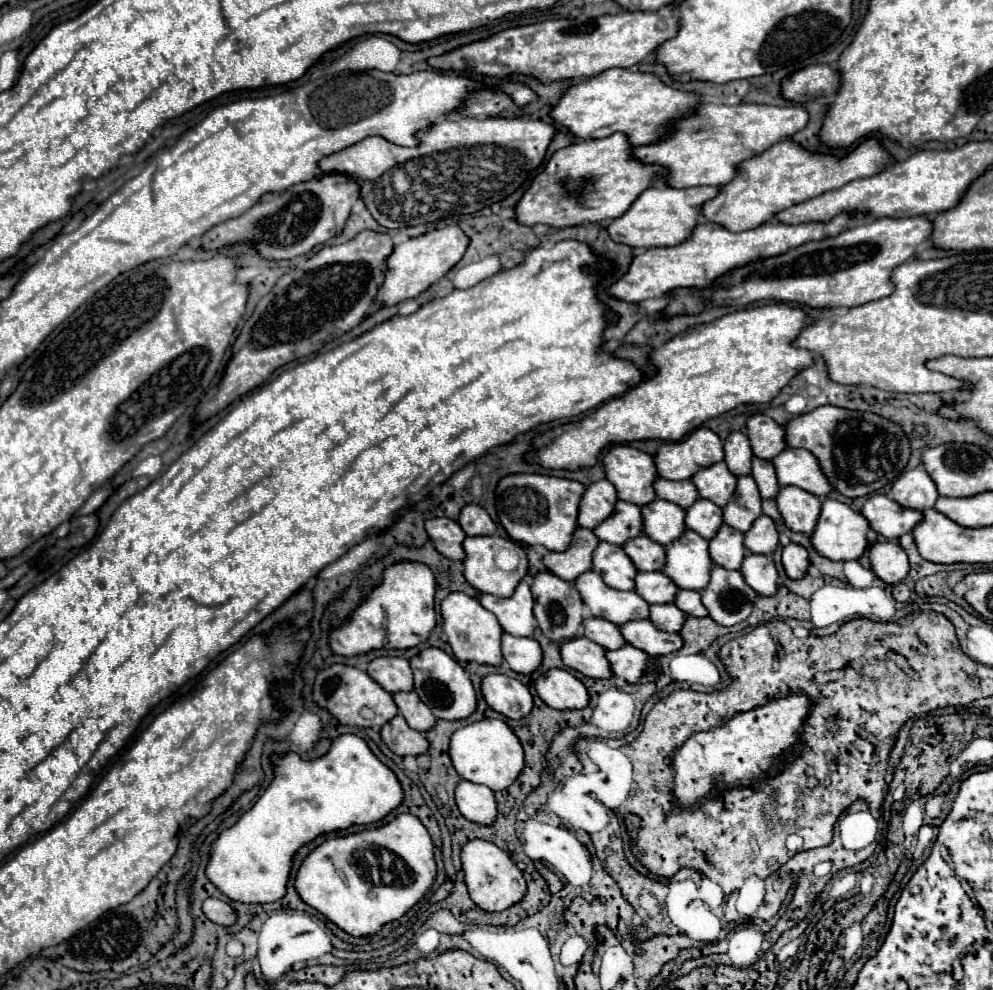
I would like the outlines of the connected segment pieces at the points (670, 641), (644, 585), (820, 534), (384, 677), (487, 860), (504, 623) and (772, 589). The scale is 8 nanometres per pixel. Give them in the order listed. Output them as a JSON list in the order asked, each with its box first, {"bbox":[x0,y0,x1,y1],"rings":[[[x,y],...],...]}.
[{"bbox":[620,620,682,656],"rings":[[[632,620],[620,626],[622,638],[634,648],[644,650],[648,656],[664,656],[678,652],[682,648],[682,638],[678,634],[668,634],[658,628],[650,620]]]},{"bbox":[634,572,678,604],"rings":[[[638,572],[634,582],[636,582],[636,592],[648,604],[672,602],[678,592],[678,586],[662,572]]]},{"bbox":[810,498,870,560],"rings":[[[826,498],[822,502],[822,510],[820,510],[820,516],[818,516],[818,522],[816,522],[816,528],[814,532],[810,534],[810,542],[814,546],[814,550],[824,556],[824,558],[830,558],[830,560],[858,560],[866,546],[868,546],[868,540],[866,540],[866,532],[870,530],[868,526],[868,520],[854,512],[848,504],[844,502],[838,502],[838,500],[830,500]]]},{"bbox":[368,656,414,692],"rings":[[[380,656],[368,664],[368,676],[378,682],[386,692],[408,692],[414,686],[408,660],[396,656]]]},{"bbox":[460,840,526,912],"rings":[[[470,840],[462,846],[460,852],[464,880],[468,886],[468,894],[476,906],[486,912],[500,912],[510,908],[512,904],[520,902],[526,894],[526,880],[520,868],[510,860],[510,856],[500,850],[494,842],[488,840]]]},{"bbox":[478,548,544,636],"rings":[[[528,548],[528,574],[518,582],[514,594],[510,598],[498,598],[492,594],[480,594],[478,602],[490,610],[504,632],[512,634],[512,636],[532,636],[534,632],[534,614],[532,614],[532,606],[534,606],[534,598],[530,594],[530,584],[534,580],[532,572],[534,570],[544,570],[544,564],[536,562],[540,556],[540,552],[536,548]]]},{"bbox":[740,554,778,596],"rings":[[[746,554],[742,560],[740,574],[746,578],[746,584],[756,590],[760,596],[776,594],[778,572],[772,562],[772,556],[764,554]]]}]

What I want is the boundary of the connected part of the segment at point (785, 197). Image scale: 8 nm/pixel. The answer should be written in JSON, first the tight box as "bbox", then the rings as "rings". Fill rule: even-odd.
{"bbox":[702,138,894,232],"rings":[[[866,138],[862,144],[858,144],[852,152],[844,156],[810,152],[794,140],[782,140],[770,150],[742,162],[738,166],[736,178],[722,186],[720,194],[714,200],[702,206],[702,214],[708,222],[720,224],[732,232],[758,228],[760,224],[766,224],[778,212],[794,204],[806,202],[828,190],[840,188],[852,180],[874,176],[892,162],[894,158],[884,150],[884,146],[876,138]]]}

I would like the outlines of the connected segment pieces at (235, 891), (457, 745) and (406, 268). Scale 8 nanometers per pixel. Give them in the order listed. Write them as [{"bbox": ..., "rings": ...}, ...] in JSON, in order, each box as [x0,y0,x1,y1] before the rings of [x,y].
[{"bbox":[206,734,402,904],"rings":[[[342,734],[332,740],[330,750],[314,760],[304,760],[296,752],[274,754],[272,758],[274,778],[256,804],[246,810],[234,826],[222,830],[212,844],[210,860],[206,864],[208,880],[230,900],[244,904],[276,902],[286,894],[286,882],[292,868],[294,852],[306,842],[324,832],[344,830],[352,824],[374,824],[382,820],[390,810],[402,804],[402,788],[396,774],[384,766],[366,746],[366,742],[354,734]]]},{"bbox":[448,718,524,792],"rings":[[[494,718],[472,722],[464,728],[458,728],[450,738],[448,754],[452,766],[462,776],[462,780],[484,784],[494,792],[506,790],[520,776],[524,768],[524,750],[520,740],[516,738],[516,734],[510,730],[506,722]]]},{"bbox":[376,226,470,306],"rings":[[[446,226],[446,228],[440,228],[440,230],[430,230],[422,236],[410,238],[404,244],[396,246],[392,256],[388,258],[386,282],[378,290],[376,304],[394,306],[398,302],[416,298],[430,284],[438,282],[452,266],[456,266],[462,260],[468,244],[470,244],[470,238],[464,234],[464,230],[460,230],[458,226]]]}]

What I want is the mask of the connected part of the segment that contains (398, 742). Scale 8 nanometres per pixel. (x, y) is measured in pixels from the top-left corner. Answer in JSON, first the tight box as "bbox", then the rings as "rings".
{"bbox":[380,714,428,756],"rings":[[[396,714],[390,722],[386,722],[380,730],[382,742],[398,756],[418,756],[428,750],[428,740],[422,732],[412,730],[402,714]]]}

